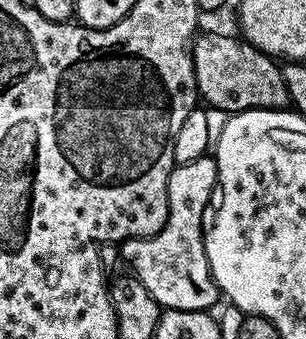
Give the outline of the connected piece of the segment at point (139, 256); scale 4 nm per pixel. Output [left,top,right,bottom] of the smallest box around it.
[123,154,218,311]

